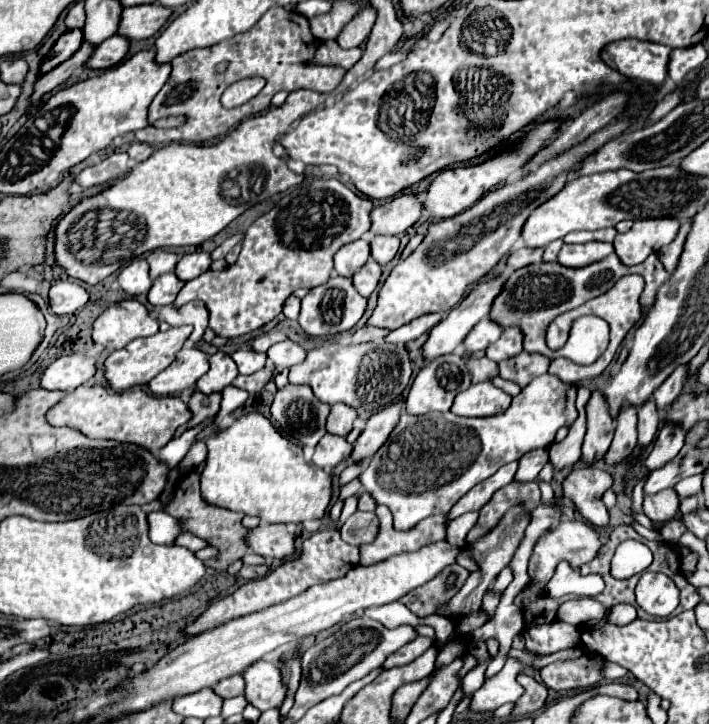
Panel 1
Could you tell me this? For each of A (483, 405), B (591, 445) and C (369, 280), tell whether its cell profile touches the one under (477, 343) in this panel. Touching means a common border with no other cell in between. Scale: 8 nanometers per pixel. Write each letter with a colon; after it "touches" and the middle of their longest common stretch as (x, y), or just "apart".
A: apart
B: apart
C: apart

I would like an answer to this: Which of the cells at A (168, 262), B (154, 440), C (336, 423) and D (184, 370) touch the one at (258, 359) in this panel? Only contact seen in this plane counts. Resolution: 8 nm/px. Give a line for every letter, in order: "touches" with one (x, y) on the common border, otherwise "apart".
A: apart
B: apart
C: apart
D: apart

